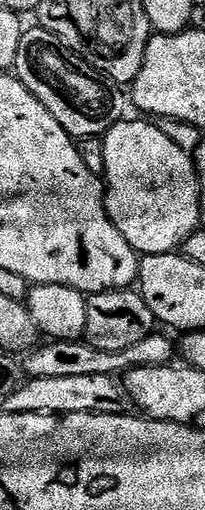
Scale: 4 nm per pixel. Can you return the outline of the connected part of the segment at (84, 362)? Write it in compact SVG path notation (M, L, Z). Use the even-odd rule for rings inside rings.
M153 332L146 340L138 340L134 348L126 348L122 352L102 352L102 348L89 346L87 341L57 342L45 341L23 355L22 365L28 378L65 377L65 376L113 376L123 375L135 366L167 366L177 357L178 350L167 338L167 333Z

